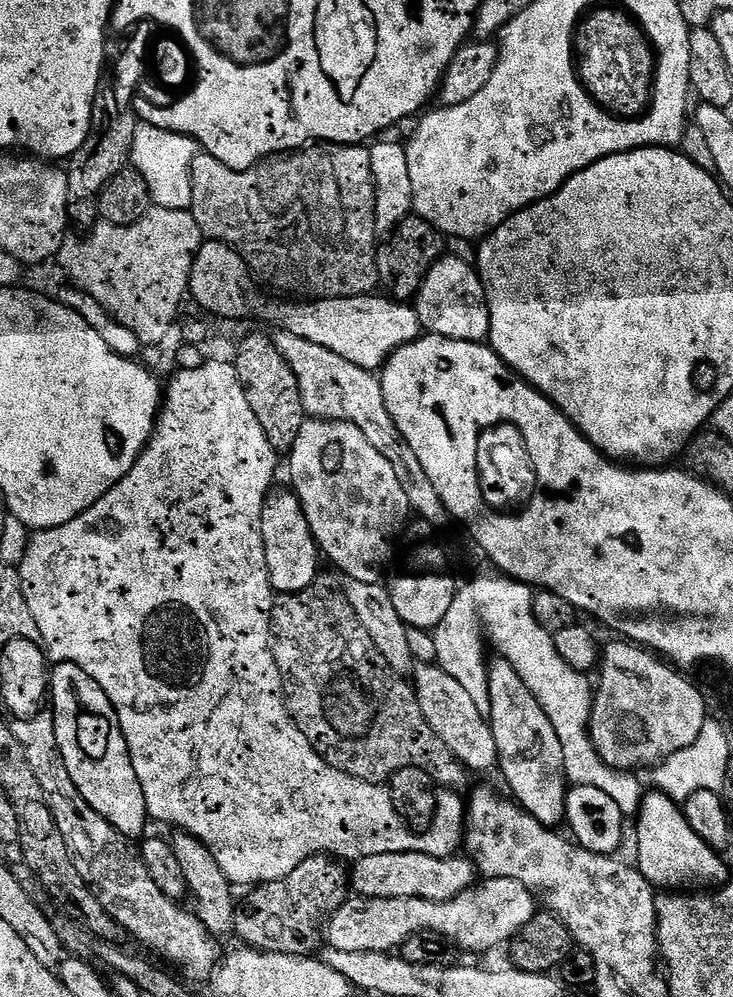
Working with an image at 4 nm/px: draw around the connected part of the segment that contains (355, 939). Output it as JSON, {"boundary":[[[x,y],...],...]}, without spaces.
{"boundary":[[[498,878],[497,880],[485,879],[484,886],[473,886],[460,896],[455,896],[446,902],[433,900],[419,900],[418,898],[349,898],[339,910],[332,913],[326,924],[327,947],[351,952],[387,952],[399,949],[414,934],[419,932],[433,932],[442,934],[456,945],[457,949],[468,952],[488,952],[499,944],[507,945],[516,933],[524,926],[525,920],[534,918],[538,911],[537,893],[531,892],[522,882],[514,878]]]}

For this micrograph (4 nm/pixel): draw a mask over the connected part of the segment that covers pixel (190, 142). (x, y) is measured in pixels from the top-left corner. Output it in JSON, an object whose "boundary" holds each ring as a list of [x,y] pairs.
{"boundary":[[[141,123],[139,127],[137,127],[134,146],[132,147],[131,163],[134,165],[134,168],[136,164],[137,170],[140,171],[141,178],[148,183],[146,192],[155,207],[178,211],[189,211],[189,209],[191,209],[192,167],[194,166],[194,158],[201,155],[201,152],[200,143],[198,143],[193,136],[183,136],[177,132],[162,130],[153,124]]]}

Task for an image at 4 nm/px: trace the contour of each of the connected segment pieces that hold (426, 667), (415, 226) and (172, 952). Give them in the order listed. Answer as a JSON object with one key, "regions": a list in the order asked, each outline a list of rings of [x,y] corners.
{"regions":[[[[435,662],[417,663],[414,668],[415,676],[414,687],[418,706],[422,706],[422,714],[426,722],[430,722],[430,730],[434,730],[434,734],[438,734],[438,738],[442,738],[446,746],[450,746],[450,750],[465,768],[473,773],[488,772],[491,768],[493,771],[499,761],[498,746],[494,742],[492,726],[487,715],[478,710],[474,698],[470,698],[470,693]]],[[[409,214],[385,240],[388,241],[385,244],[383,241],[376,249],[376,269],[380,275],[383,291],[393,300],[415,301],[420,295],[420,286],[429,270],[441,256],[445,255],[446,237],[422,217]]],[[[60,752],[57,756],[32,756],[30,767],[38,777],[42,794],[46,794],[46,802],[54,814],[54,822],[58,822],[58,830],[62,830],[66,850],[70,850],[78,874],[82,874],[98,902],[102,902],[129,937],[141,940],[158,955],[173,960],[178,967],[184,968],[190,979],[207,981],[222,959],[222,951],[216,945],[219,944],[217,937],[211,936],[187,907],[166,898],[166,894],[158,890],[137,845],[110,826],[110,822],[106,822],[106,818],[102,818],[86,798],[82,798]]]]}

